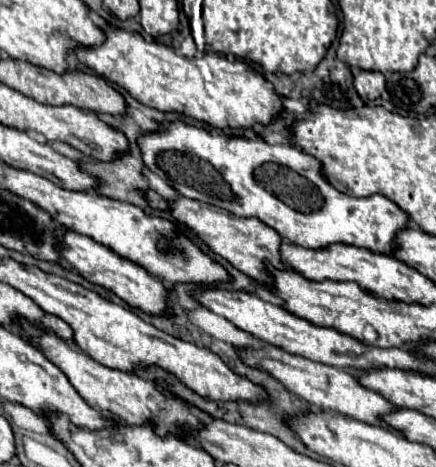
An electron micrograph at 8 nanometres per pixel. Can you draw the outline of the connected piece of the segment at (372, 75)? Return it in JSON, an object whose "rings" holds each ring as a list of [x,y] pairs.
{"rings":[[[357,70],[353,84],[355,84],[355,90],[359,92],[359,96],[363,98],[363,102],[373,102],[385,90],[385,76],[381,72]]]}

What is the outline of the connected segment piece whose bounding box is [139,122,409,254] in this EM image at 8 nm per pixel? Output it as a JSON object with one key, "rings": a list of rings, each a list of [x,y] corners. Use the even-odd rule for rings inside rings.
{"rings":[[[183,122],[143,136],[139,146],[145,166],[181,196],[219,206],[235,216],[259,218],[303,248],[323,250],[331,244],[349,244],[375,254],[391,254],[399,232],[409,226],[409,214],[393,200],[379,194],[355,198],[333,188],[323,176],[321,162],[297,148],[243,136],[213,136]]]}

